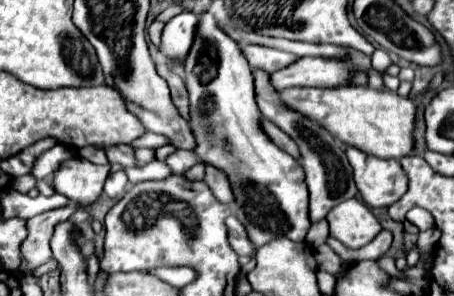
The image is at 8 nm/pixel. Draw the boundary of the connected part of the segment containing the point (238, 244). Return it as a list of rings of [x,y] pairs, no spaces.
[[[230,215],[226,219],[226,227],[228,227],[228,243],[232,245],[234,253],[238,253],[240,257],[250,257],[252,255],[252,243],[248,241],[246,231],[240,225],[240,221],[236,221],[236,217]]]

